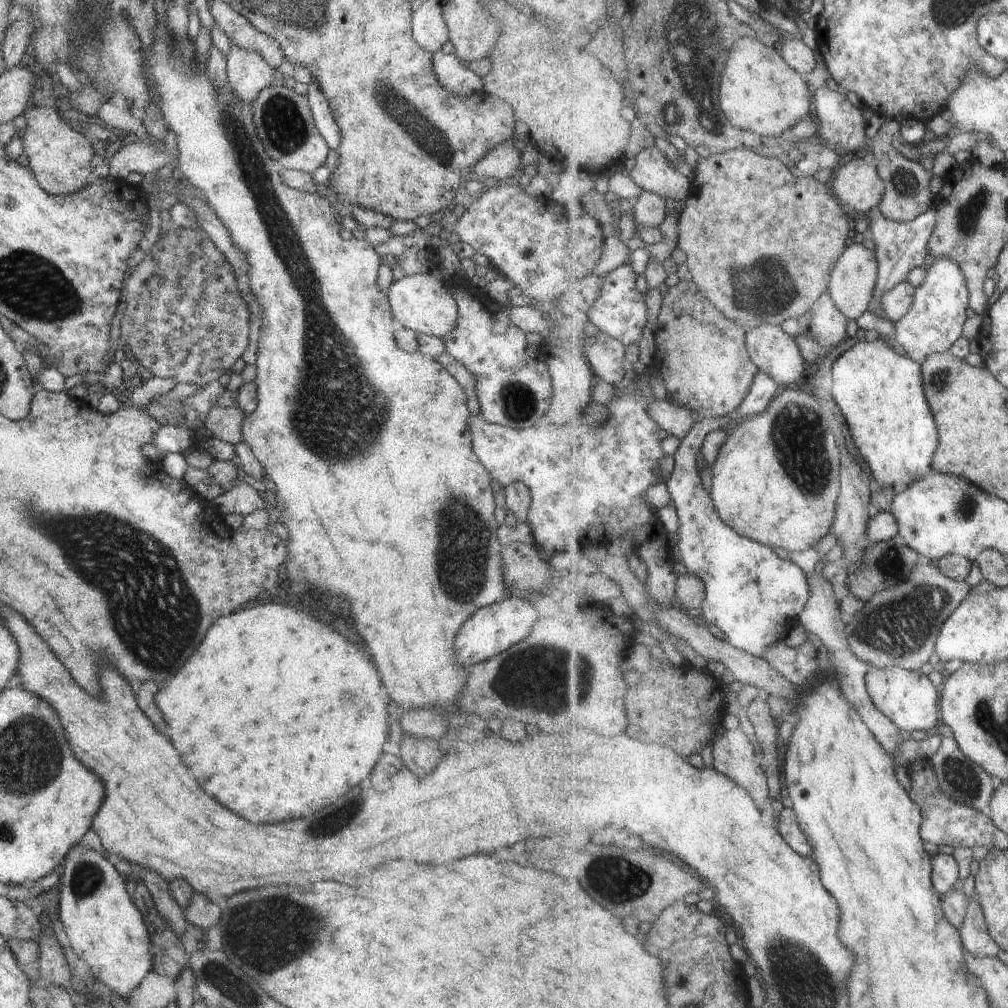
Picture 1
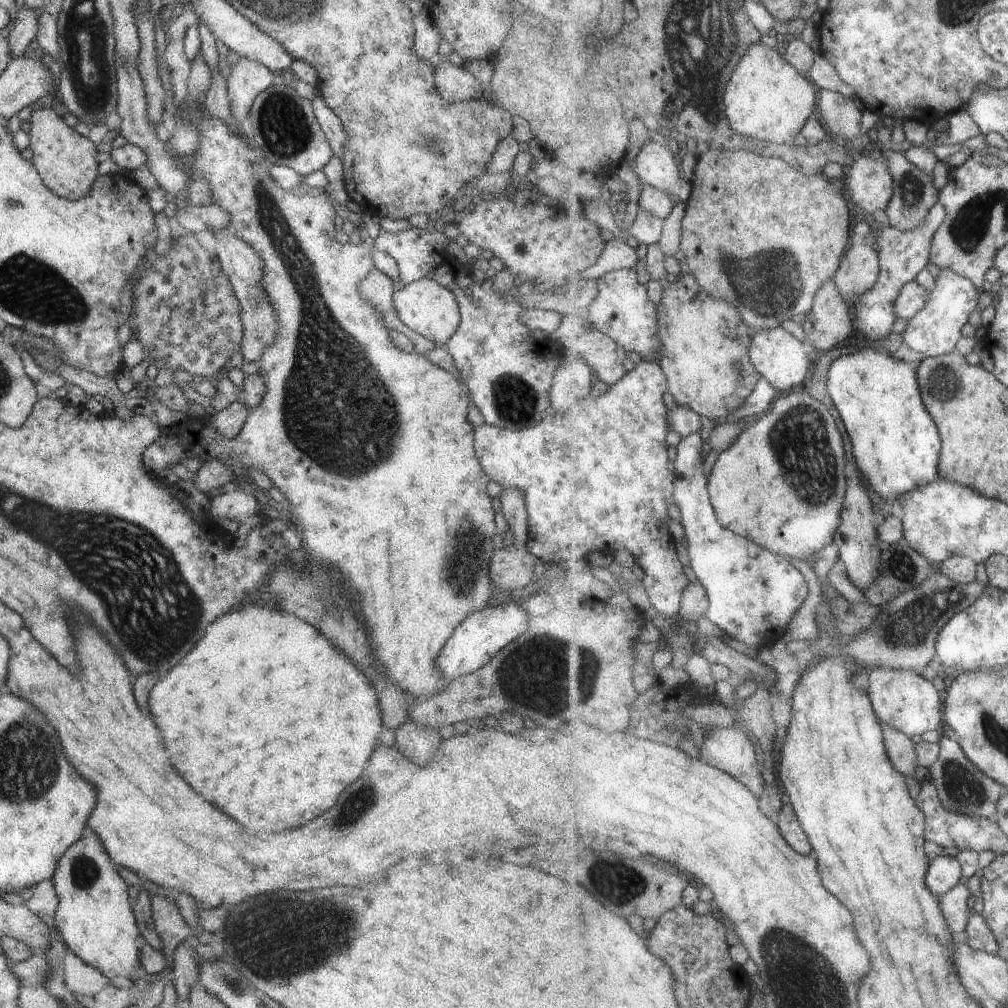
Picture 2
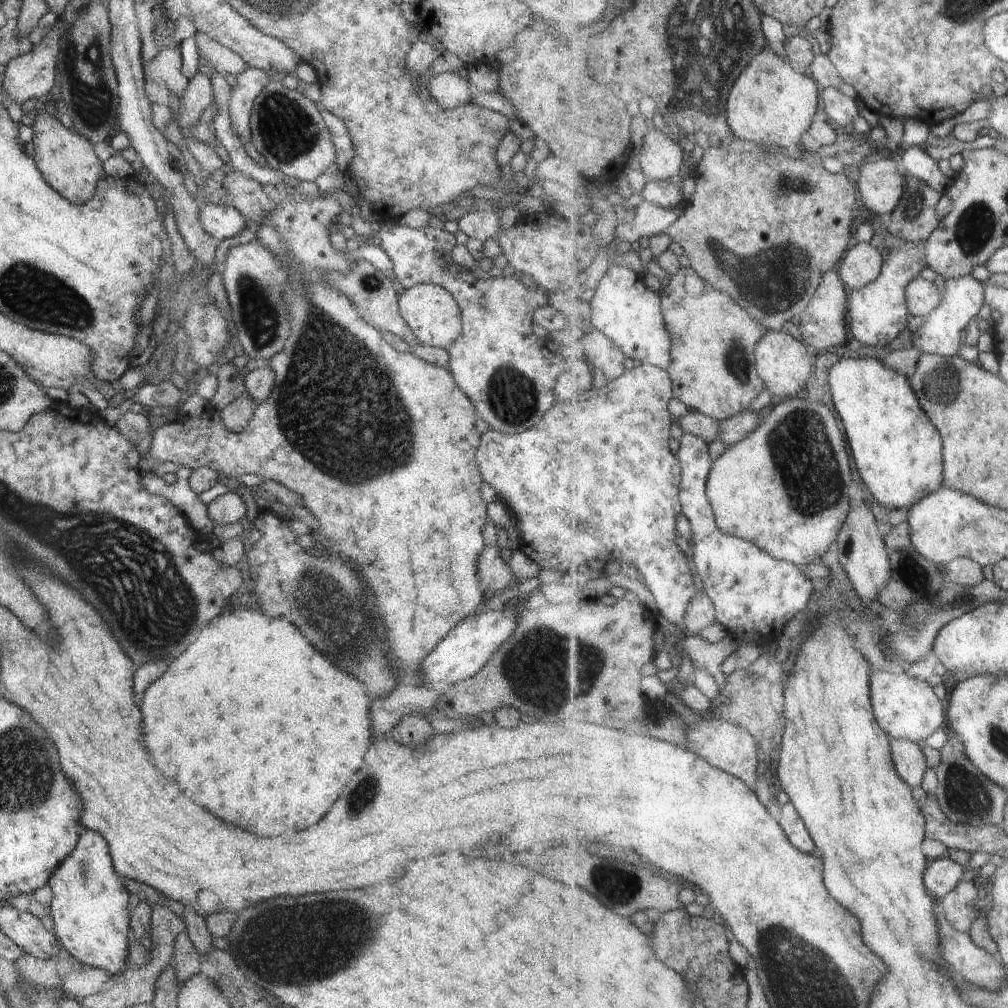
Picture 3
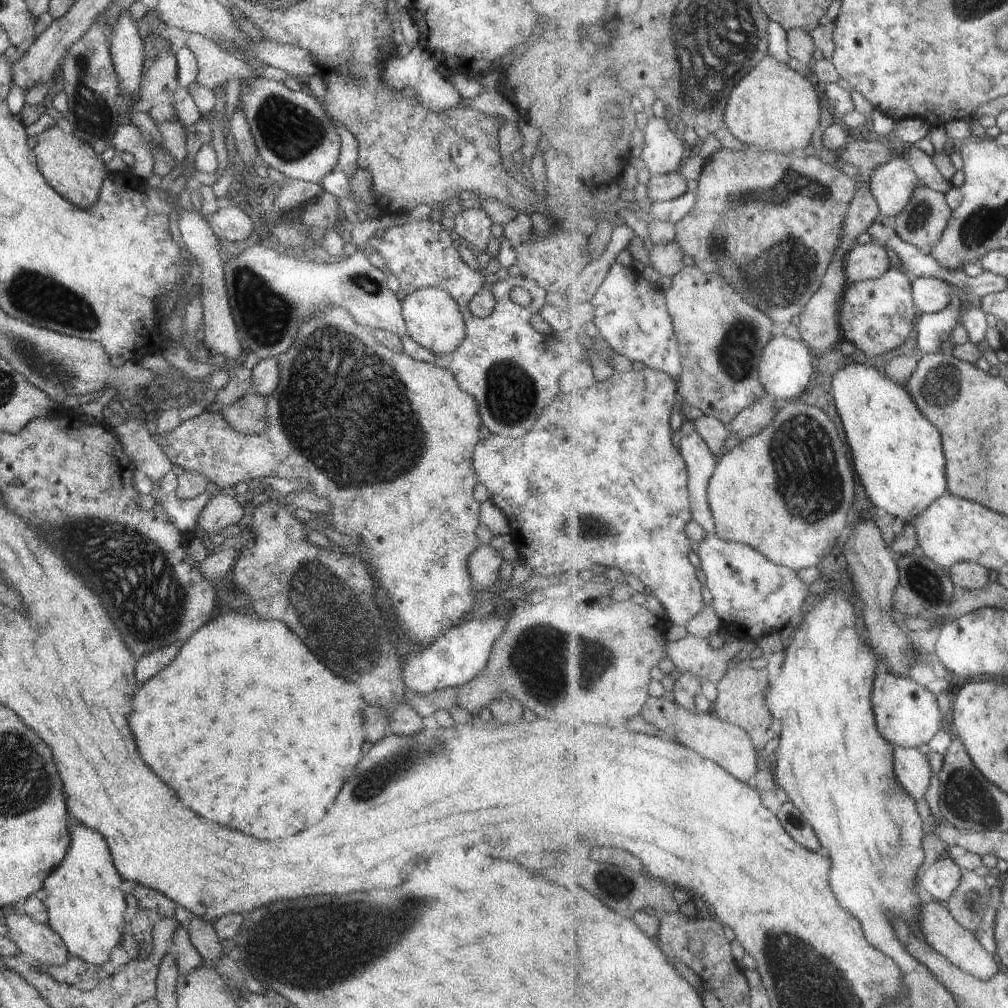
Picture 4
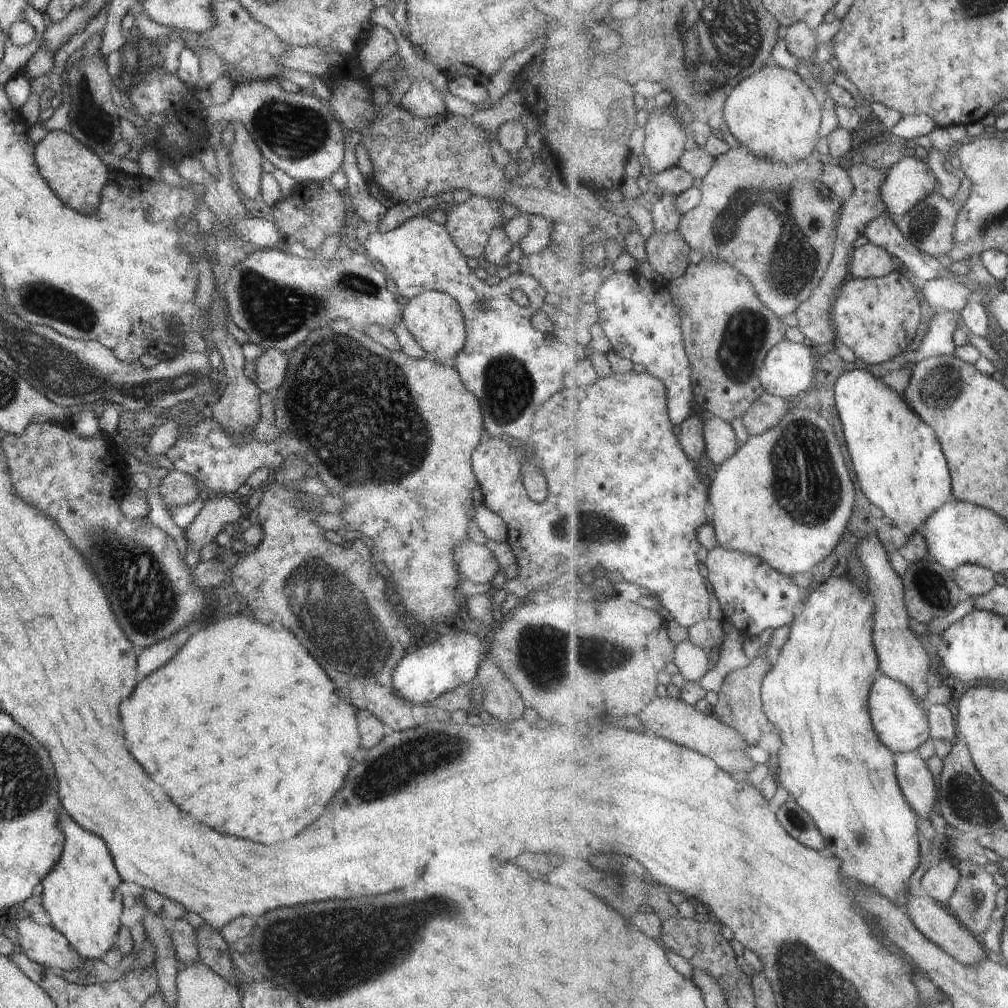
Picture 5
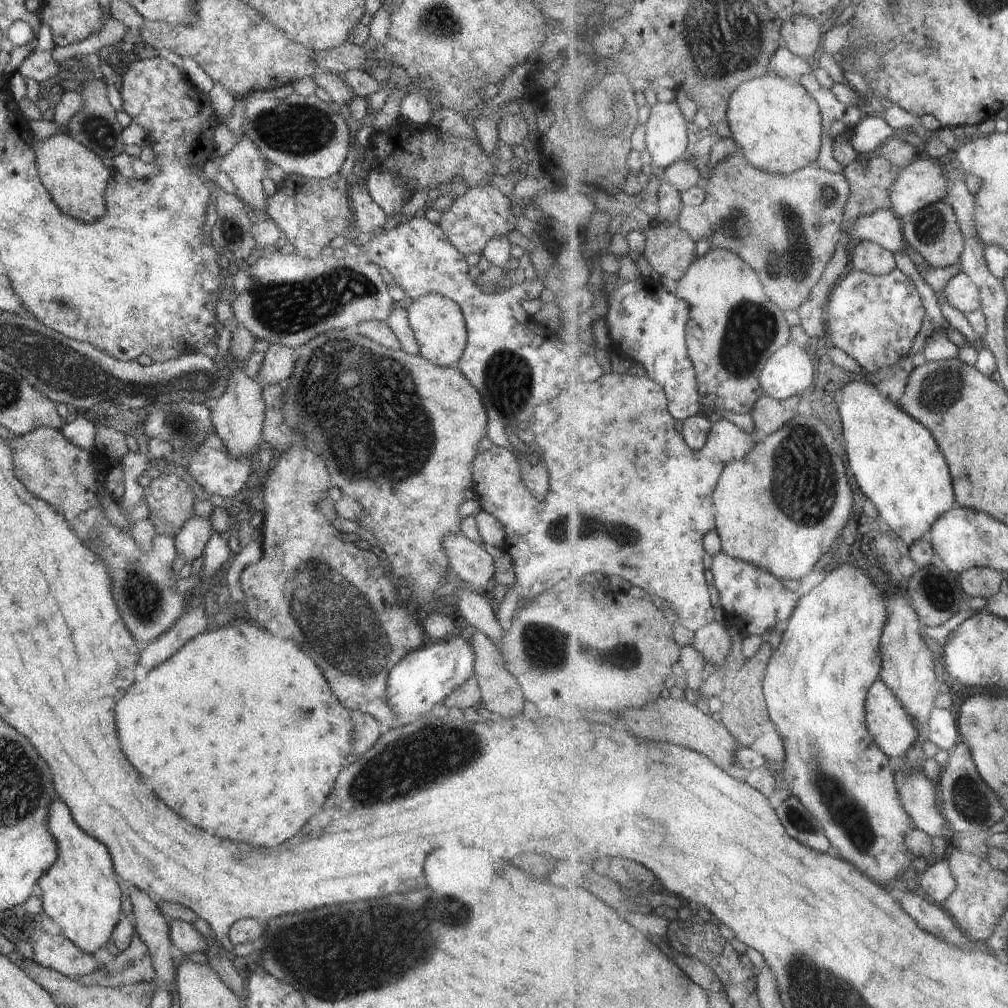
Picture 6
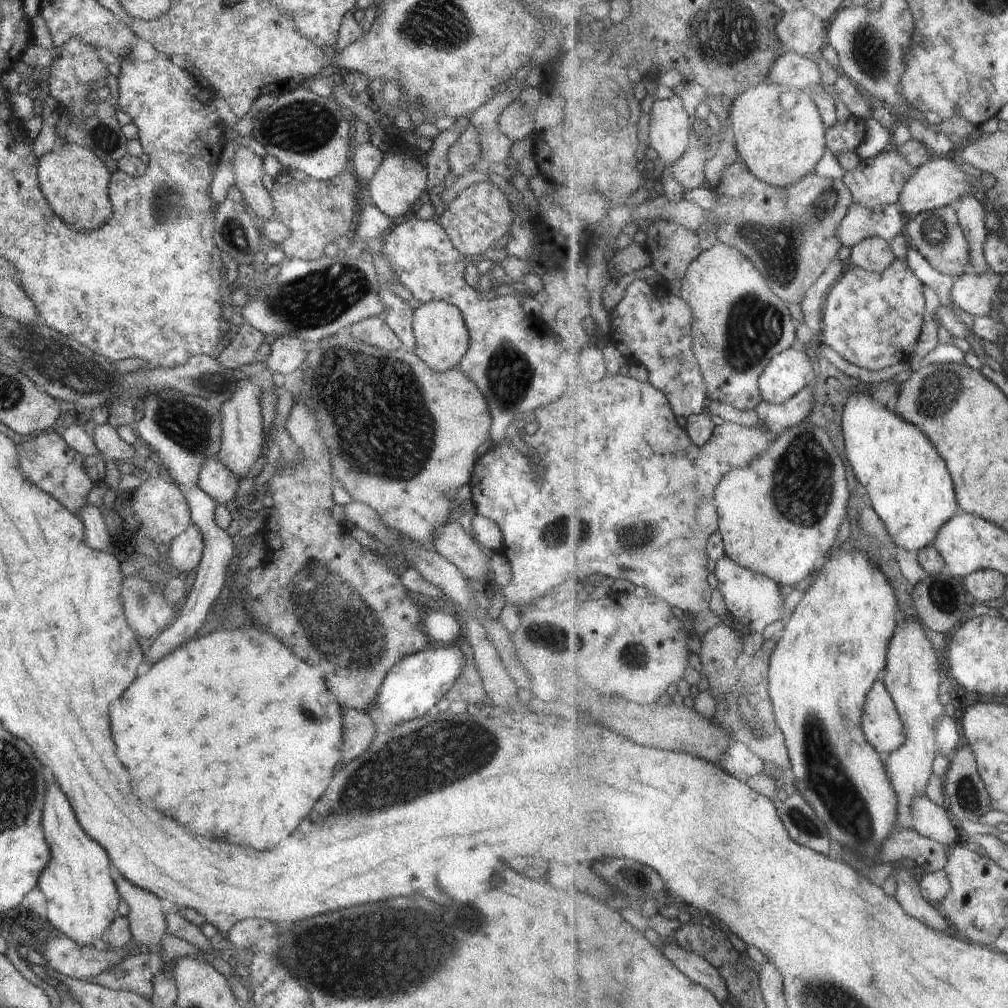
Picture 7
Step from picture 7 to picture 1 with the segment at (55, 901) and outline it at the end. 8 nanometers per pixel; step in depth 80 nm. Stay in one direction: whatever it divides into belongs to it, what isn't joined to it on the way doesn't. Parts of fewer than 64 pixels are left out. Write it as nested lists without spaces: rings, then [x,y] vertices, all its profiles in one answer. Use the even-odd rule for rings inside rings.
[[[82,843],[76,847],[72,847],[64,857],[63,862],[60,864],[62,869],[61,877],[59,883],[56,885],[59,892],[59,901],[58,901],[58,916],[63,924],[63,929],[70,940],[70,946],[72,950],[76,953],[76,956],[80,960],[84,960],[86,964],[92,969],[93,975],[99,980],[102,981],[112,993],[116,993],[117,996],[123,998],[125,1004],[127,1004],[130,996],[129,994],[142,982],[142,979],[146,976],[146,973],[152,971],[153,968],[153,954],[150,952],[154,947],[150,937],[148,936],[148,929],[146,928],[145,922],[143,921],[141,912],[137,909],[137,906],[133,903],[132,896],[126,891],[126,880],[124,880],[123,875],[121,875],[114,866],[114,863],[111,863],[108,859],[104,858],[97,850],[94,850],[92,846]]]

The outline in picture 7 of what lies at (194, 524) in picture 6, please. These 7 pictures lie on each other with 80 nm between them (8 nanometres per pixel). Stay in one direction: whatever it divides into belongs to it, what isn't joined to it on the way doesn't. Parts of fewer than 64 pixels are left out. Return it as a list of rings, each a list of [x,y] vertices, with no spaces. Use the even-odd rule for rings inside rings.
[[[191,524],[168,545],[165,555],[156,560],[162,560],[166,566],[170,566],[174,575],[190,573],[203,557],[202,542],[201,532]]]

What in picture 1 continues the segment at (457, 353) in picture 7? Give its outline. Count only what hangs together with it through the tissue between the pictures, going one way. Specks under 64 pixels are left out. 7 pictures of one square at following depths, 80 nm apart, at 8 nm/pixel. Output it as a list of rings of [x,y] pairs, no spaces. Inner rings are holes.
[[[429,273],[415,274],[394,281],[387,292],[392,317],[399,327],[410,329],[420,336],[443,338],[453,331],[458,318],[458,307],[449,291],[451,281]]]

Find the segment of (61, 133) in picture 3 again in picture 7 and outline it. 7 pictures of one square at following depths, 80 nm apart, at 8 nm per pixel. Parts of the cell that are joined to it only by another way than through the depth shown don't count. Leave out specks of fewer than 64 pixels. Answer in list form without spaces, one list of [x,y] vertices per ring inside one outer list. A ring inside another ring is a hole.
[[[63,142],[63,144],[51,150],[49,153],[43,155],[39,158],[39,164],[37,166],[37,177],[39,180],[39,187],[44,195],[44,198],[47,200],[47,203],[50,205],[50,208],[56,213],[58,218],[61,218],[67,225],[72,227],[75,230],[79,231],[89,231],[100,228],[107,220],[110,220],[110,217],[113,215],[113,206],[109,199],[109,180],[111,173],[106,169],[106,165],[102,162],[98,156],[94,154],[88,147],[80,146],[76,143]]]

